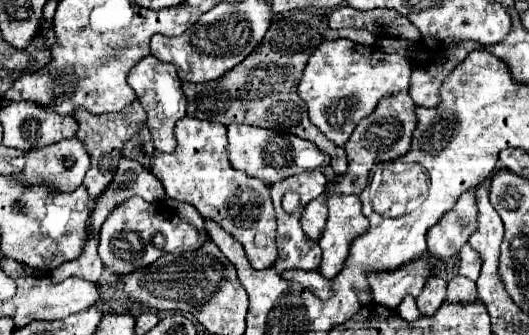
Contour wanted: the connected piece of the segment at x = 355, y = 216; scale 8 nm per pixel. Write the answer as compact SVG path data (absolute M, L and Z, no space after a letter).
M329 178L329 182L327 182L327 200L325 200L325 206L329 210L329 216L327 216L327 222L325 222L325 230L323 230L321 238L319 238L319 246L323 250L323 260L321 260L319 272L327 280L331 280L343 268L353 238L359 236L359 234L363 234L369 228L369 220L365 220L365 216L361 212L359 196L355 196L355 194L337 194L335 192L335 178Z

